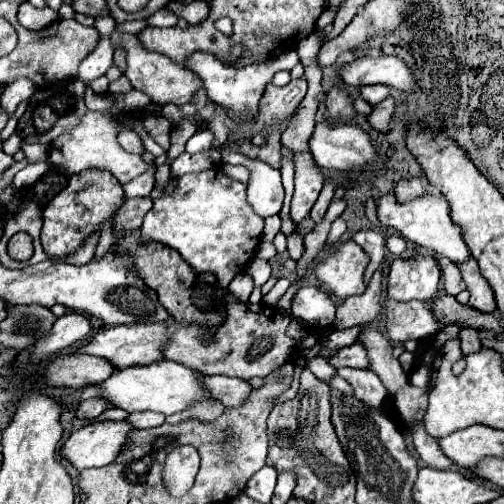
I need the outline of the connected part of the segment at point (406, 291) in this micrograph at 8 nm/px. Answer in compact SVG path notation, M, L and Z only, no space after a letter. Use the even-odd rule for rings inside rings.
M434 256L394 260L388 272L388 296L398 302L420 300L424 304L438 296L440 270Z

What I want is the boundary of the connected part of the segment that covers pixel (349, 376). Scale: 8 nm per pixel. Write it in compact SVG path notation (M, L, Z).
M340 368L336 370L338 376L342 376L346 382L352 382L354 386L354 396L364 402L366 406L374 410L382 410L388 390L382 380L372 372L372 370L356 370L356 368Z

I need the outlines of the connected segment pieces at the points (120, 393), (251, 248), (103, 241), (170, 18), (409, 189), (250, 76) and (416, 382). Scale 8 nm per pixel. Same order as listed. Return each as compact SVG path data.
M164 360L164 362L154 362L152 366L132 366L118 370L98 388L100 388L100 396L104 396L112 406L120 406L128 412L152 410L170 416L188 410L190 406L194 406L194 402L216 402L216 398L204 386L202 380L204 374L200 374L198 370L192 370L172 360Z
M208 168L176 178L174 192L154 200L140 232L144 240L158 240L178 250L182 260L188 262L196 274L210 272L216 276L220 288L228 288L232 278L244 272L254 258L262 228L264 220L254 214L246 198L246 184L226 176L222 168Z
M106 224L106 226L104 226L101 232L99 243L95 251L96 260L99 260L106 253L106 251L111 248L113 243L114 243L114 235L112 233L111 226L110 224Z
M160 8L154 16L150 16L150 18L146 18L146 22L154 22L156 20L156 26L174 26L176 24L176 14L172 12L172 10L168 10L168 8Z
M410 178L410 180L400 180L396 184L394 192L396 192L396 200L400 204L404 204L404 202L410 202L414 198L420 198L424 194L424 188L420 184L420 178Z
M291 51L289 53L282 54L280 58L276 58L274 62L266 62L264 66L244 66L244 68L230 68L230 66L224 66L220 60L216 60L214 56L210 54L204 54L204 52L196 52L190 60L188 60L188 68L194 70L200 80L204 82L206 86L206 92L208 92L208 98L222 106L228 114L228 118L236 120L236 122L242 122L242 124L252 124L252 122L258 122L258 106L260 106L260 96L264 94L264 88L266 84L270 84L274 74L281 70L290 71L299 62L297 52Z
M416 368L412 372L412 386L418 386L418 388L426 388L430 382L430 372L426 368Z

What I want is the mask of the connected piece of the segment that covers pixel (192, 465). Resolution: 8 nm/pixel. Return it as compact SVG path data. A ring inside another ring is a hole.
M178 446L176 450L172 450L164 466L164 482L168 486L168 492L174 496L186 494L194 484L198 466L200 456L194 446Z

